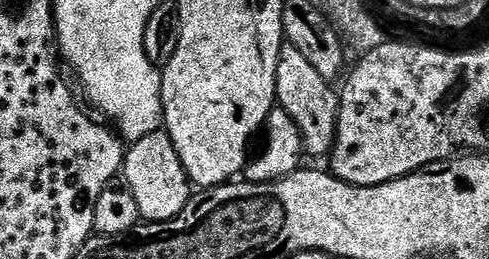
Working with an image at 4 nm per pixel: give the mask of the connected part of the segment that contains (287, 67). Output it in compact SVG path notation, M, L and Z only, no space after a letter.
M283 44L280 51L280 59L276 67L276 98L277 104L288 115L292 115L292 123L302 136L302 148L307 154L314 157L325 158L334 145L334 132L338 122L338 98L339 94L331 82L324 80L320 71L296 51L292 44Z

